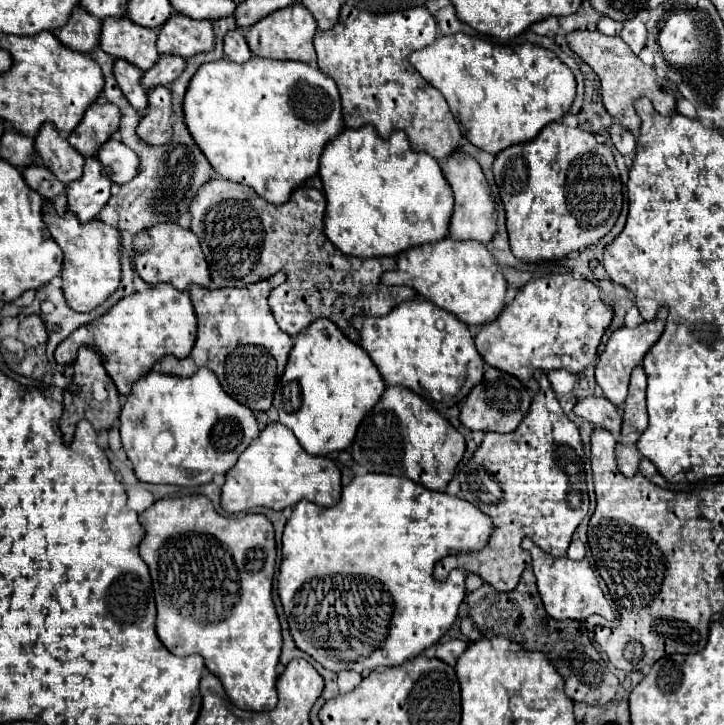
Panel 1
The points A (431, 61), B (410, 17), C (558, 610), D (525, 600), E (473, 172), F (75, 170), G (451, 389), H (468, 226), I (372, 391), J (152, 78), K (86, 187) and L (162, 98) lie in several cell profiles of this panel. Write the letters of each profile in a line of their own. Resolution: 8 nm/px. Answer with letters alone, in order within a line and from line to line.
A
B
C
D
E H
F
G
I
J
K
L

